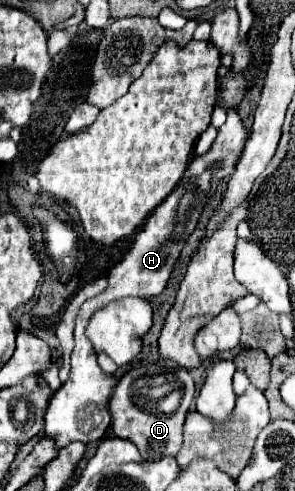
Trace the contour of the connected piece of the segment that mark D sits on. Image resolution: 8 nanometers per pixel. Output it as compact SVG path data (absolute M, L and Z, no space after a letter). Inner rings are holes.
M180 369L176 371L176 375L174 371L168 371L166 377L158 375L156 381L158 383L150 385L146 391L142 391L142 395L134 393L134 401L130 401L130 371L128 371L116 385L110 401L114 435L132 441L138 447L144 461L158 461L164 455L178 453L178 449L182 447L182 425L196 395L196 385L188 371Z

